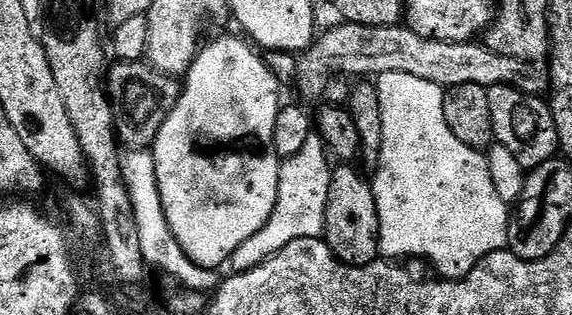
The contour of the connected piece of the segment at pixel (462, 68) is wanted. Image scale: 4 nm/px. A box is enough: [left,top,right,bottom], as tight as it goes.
[297,22,550,102]

